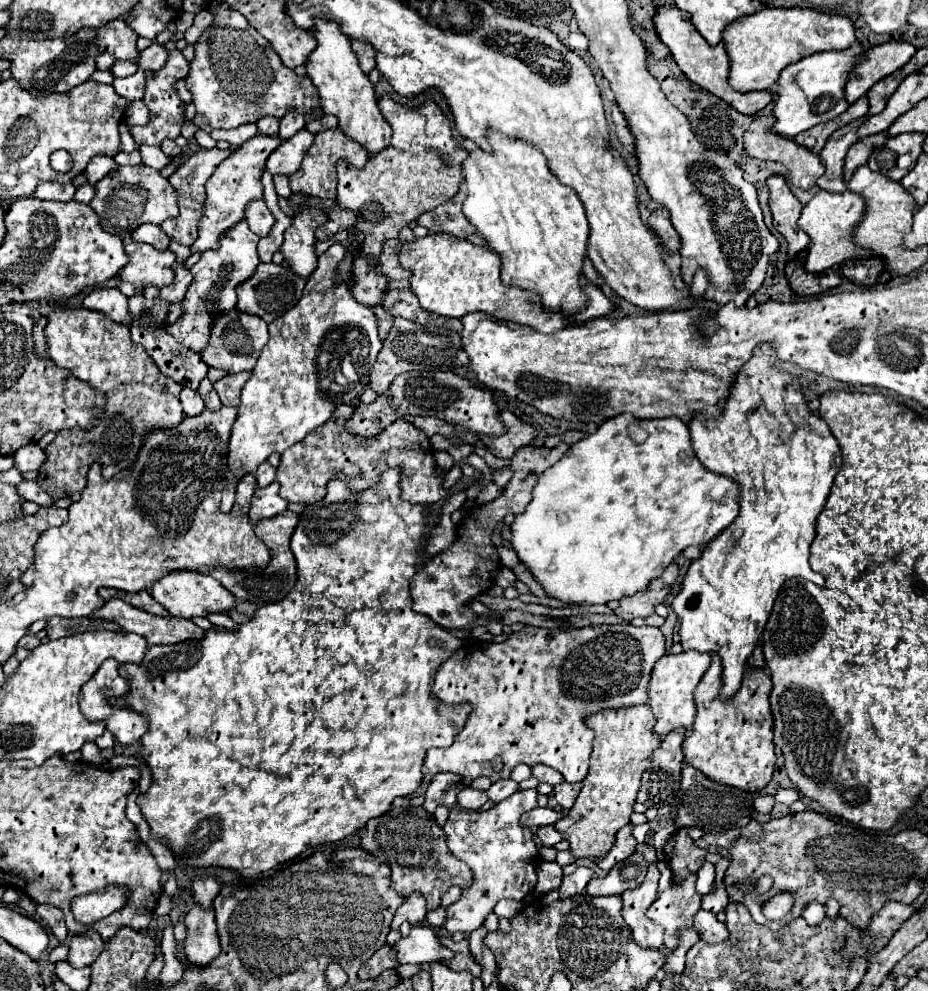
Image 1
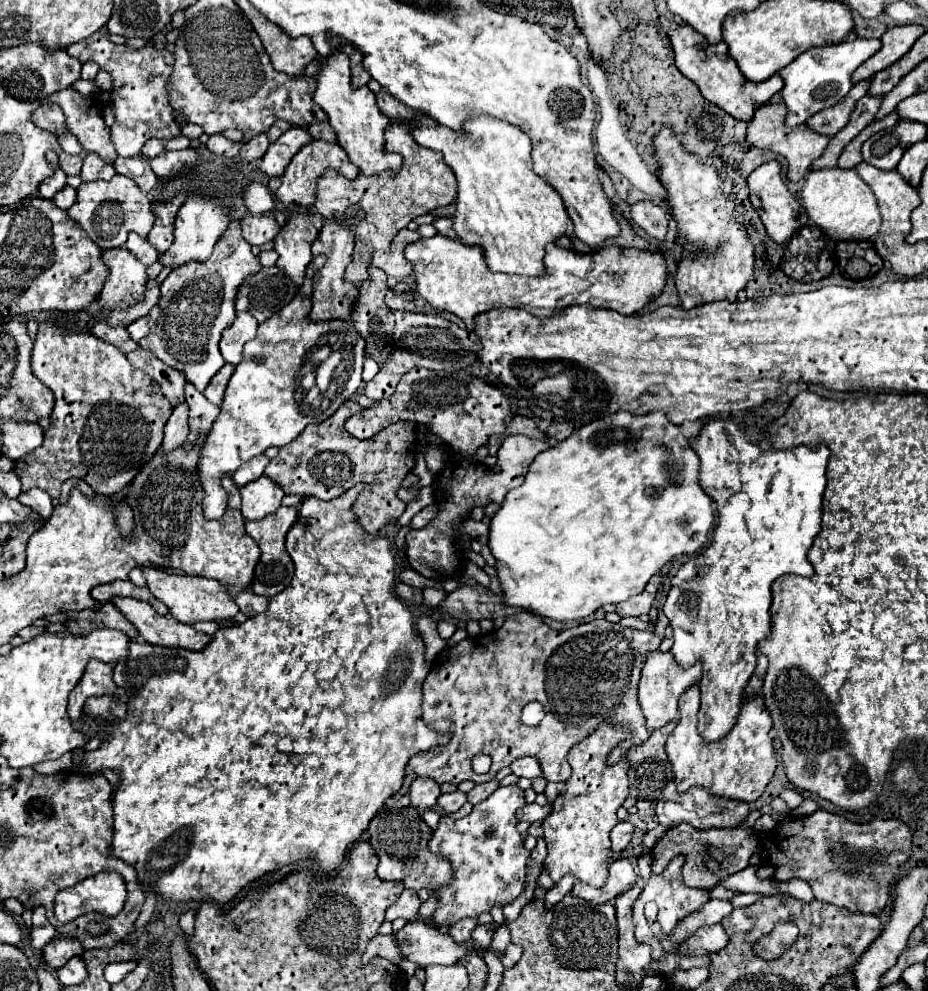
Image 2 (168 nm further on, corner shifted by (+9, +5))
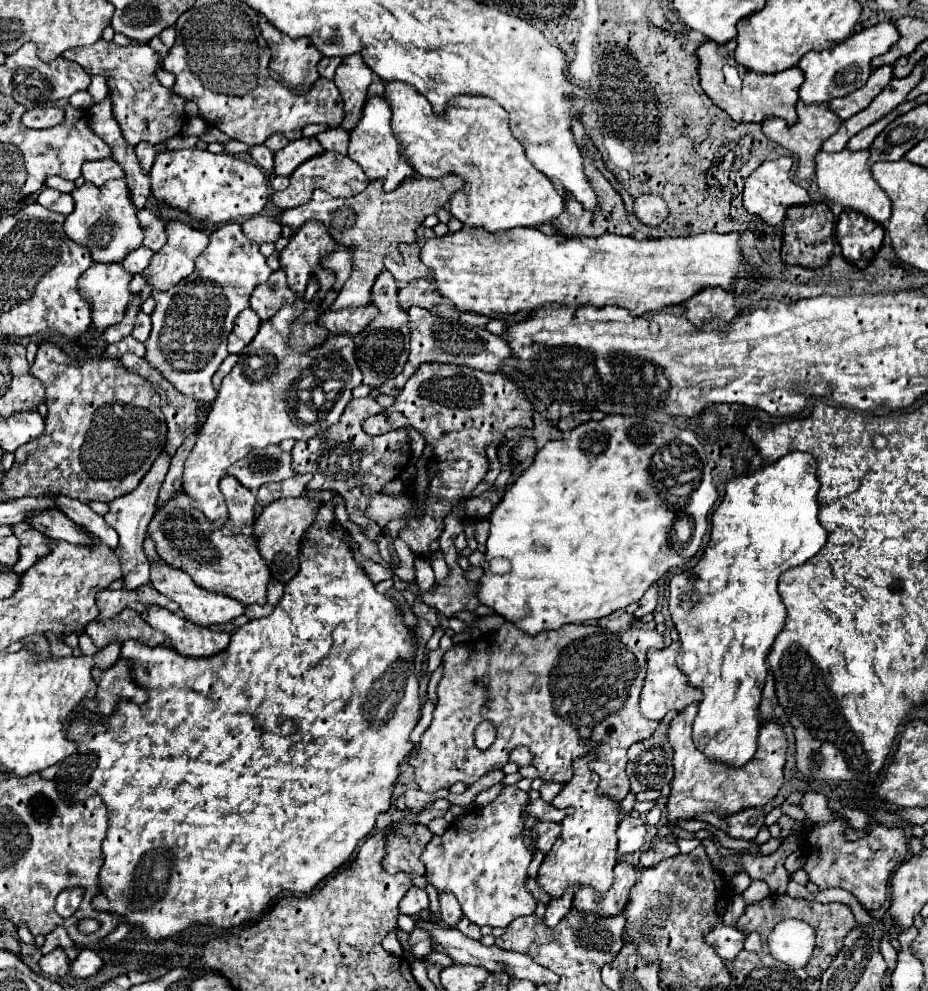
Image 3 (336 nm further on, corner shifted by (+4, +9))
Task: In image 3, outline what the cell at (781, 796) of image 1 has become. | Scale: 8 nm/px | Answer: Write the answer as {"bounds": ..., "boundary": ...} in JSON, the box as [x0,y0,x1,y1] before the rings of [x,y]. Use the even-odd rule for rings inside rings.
{"bounds":[801,793,841,823],"boundary":[[[805,793],[803,799],[801,799],[801,809],[807,813],[807,819],[811,823],[819,823],[819,821],[829,821],[831,817],[841,817],[837,813],[833,813],[829,807],[827,807],[827,797],[821,795],[821,793]]]}

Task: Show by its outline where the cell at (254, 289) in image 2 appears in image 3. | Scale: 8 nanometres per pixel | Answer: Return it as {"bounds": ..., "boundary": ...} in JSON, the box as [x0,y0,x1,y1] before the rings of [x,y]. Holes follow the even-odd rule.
{"bounds":[251,271,297,321],"boundary":[[[273,271],[267,283],[261,283],[251,293],[251,309],[265,321],[273,317],[285,303],[293,303],[297,295],[289,289],[285,281],[285,271]]]}

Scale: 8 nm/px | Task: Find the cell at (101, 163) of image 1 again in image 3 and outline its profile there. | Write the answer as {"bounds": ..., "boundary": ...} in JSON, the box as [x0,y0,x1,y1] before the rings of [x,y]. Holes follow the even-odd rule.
{"bounds":[83,159,123,185],"boundary":[[[99,159],[99,161],[87,161],[83,165],[83,177],[85,181],[93,185],[103,185],[109,179],[123,177],[123,169],[113,159]]]}

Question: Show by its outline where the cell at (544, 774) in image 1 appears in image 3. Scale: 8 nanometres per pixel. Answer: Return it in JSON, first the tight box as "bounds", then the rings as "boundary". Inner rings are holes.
{"bounds":[509,747,533,767],"boundary":[[[517,747],[511,757],[509,757],[513,763],[517,763],[519,767],[527,767],[533,763],[533,753],[527,749],[527,747]]]}

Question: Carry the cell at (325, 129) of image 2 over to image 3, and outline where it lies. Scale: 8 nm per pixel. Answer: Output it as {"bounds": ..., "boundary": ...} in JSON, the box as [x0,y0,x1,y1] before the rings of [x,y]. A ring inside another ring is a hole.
{"bounds":[315,127,349,153],"boundary":[[[341,127],[337,129],[327,129],[323,133],[317,133],[315,135],[317,141],[323,145],[323,149],[329,149],[329,151],[339,151],[339,153],[347,153],[347,145],[349,145],[349,135],[347,131],[343,131]]]}

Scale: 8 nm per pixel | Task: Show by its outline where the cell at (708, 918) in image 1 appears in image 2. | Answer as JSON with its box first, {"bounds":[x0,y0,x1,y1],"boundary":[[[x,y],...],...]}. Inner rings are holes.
{"bounds":[678,925,728,955],"boundary":[[[704,925],[688,941],[684,941],[678,951],[682,951],[682,955],[710,955],[722,951],[726,943],[728,935],[722,925]]]}

